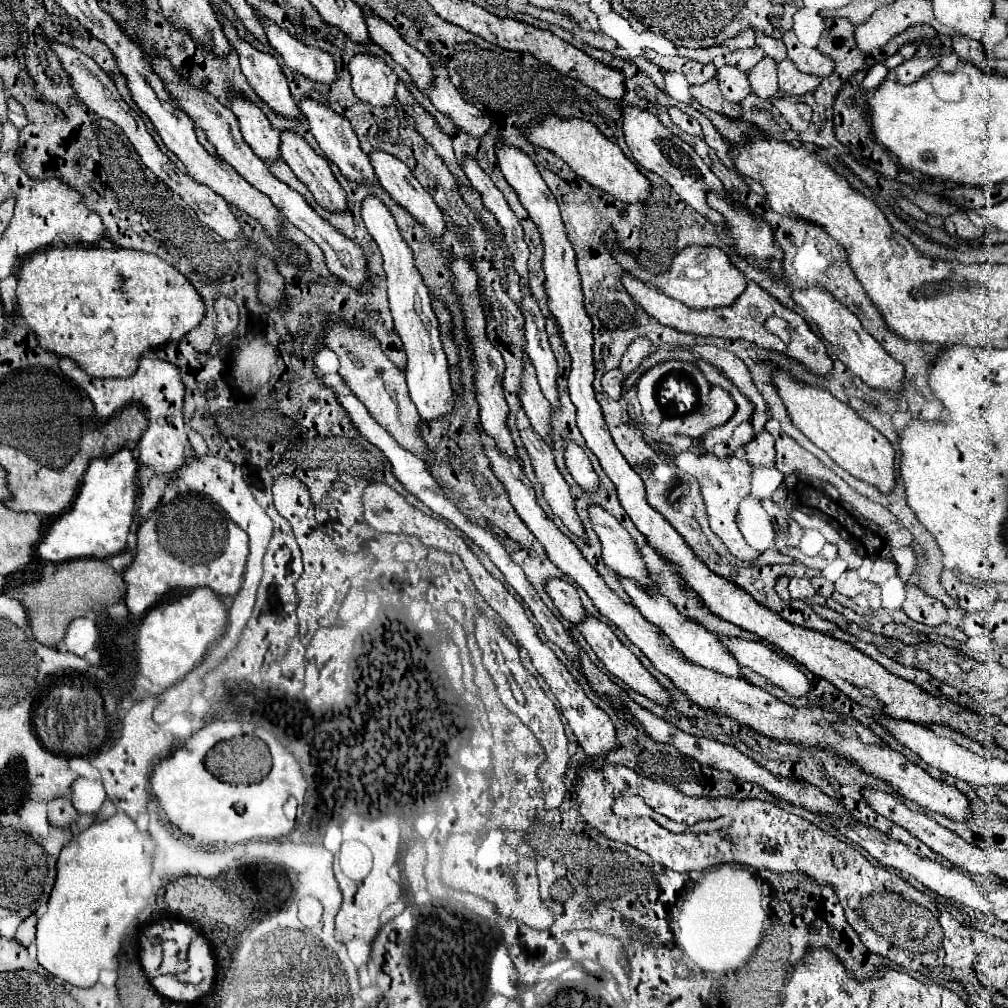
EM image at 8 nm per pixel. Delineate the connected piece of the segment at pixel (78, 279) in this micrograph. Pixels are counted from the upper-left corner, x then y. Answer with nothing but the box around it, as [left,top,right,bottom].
[16,244,204,378]

